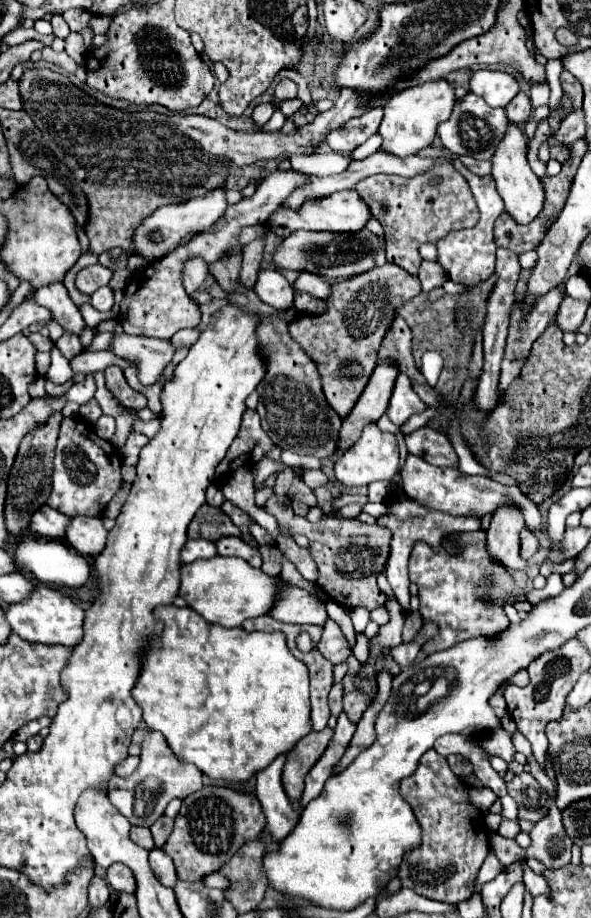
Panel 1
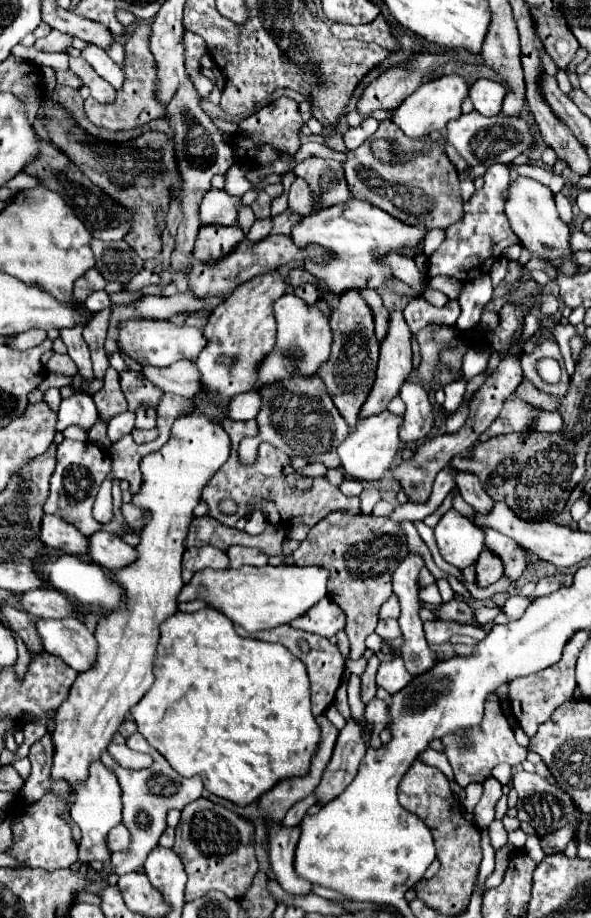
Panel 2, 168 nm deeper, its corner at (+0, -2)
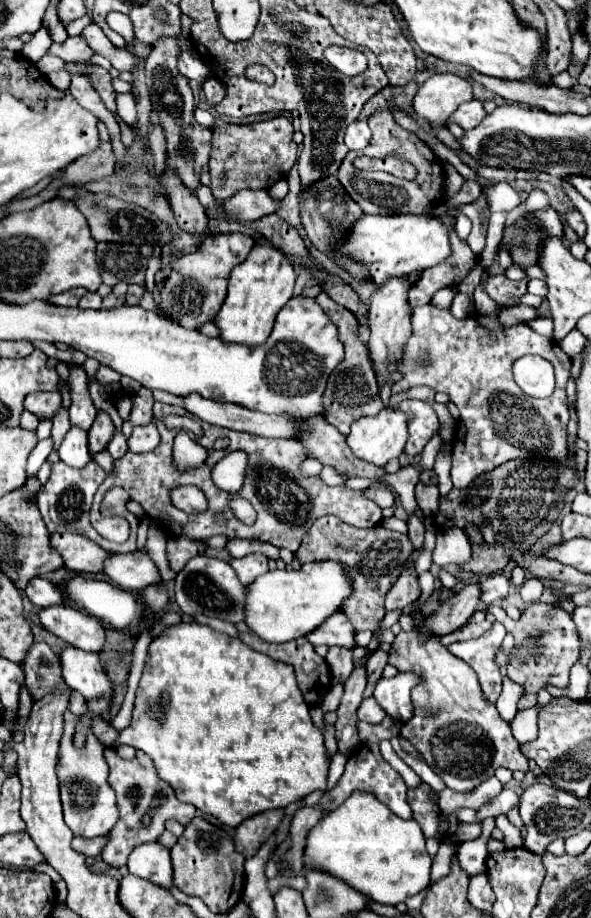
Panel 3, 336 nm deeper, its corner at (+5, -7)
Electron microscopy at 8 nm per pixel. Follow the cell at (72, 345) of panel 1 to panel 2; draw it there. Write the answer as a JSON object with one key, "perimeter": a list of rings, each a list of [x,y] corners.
{"perimeter":[[[49,373],[43,381],[41,381],[41,385],[39,385],[39,389],[41,391],[45,391],[45,389],[49,389],[49,387],[63,387],[63,385],[69,385],[73,381],[73,377],[69,377],[69,375],[59,375],[59,373]]]}

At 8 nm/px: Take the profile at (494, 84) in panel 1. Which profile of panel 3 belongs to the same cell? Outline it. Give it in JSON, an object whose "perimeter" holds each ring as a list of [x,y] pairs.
{"perimeter":[[[470,100],[470,102],[464,102],[464,104],[452,114],[452,118],[448,118],[446,124],[458,124],[458,126],[462,126],[464,130],[470,130],[470,128],[478,126],[484,118],[486,118],[486,112],[484,112],[484,108],[482,108],[482,102],[480,102],[480,100]]]}

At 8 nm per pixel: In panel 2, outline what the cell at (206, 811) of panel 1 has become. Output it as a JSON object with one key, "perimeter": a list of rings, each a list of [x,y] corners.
{"perimeter":[[[199,797],[197,801],[189,803],[183,809],[181,821],[177,825],[173,851],[177,855],[183,851],[185,859],[203,859],[203,861],[183,861],[185,871],[189,875],[185,901],[203,897],[207,891],[213,889],[225,893],[231,899],[243,899],[259,869],[253,843],[253,823],[205,797]]]}

